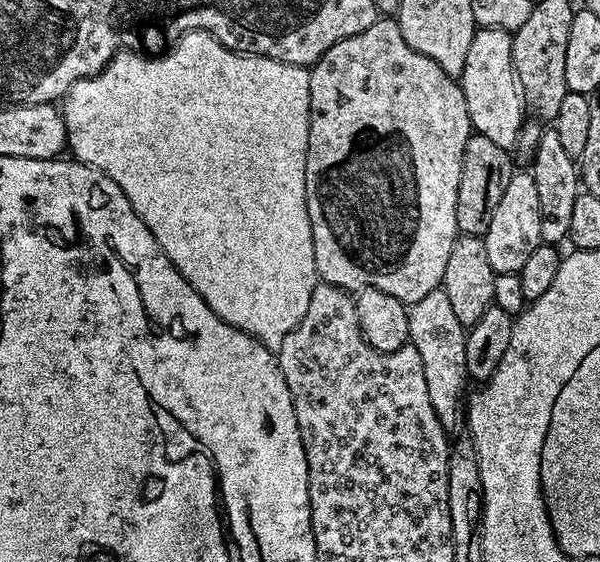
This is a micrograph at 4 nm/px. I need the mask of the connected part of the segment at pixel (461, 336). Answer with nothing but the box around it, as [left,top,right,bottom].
[408,286,468,430]

